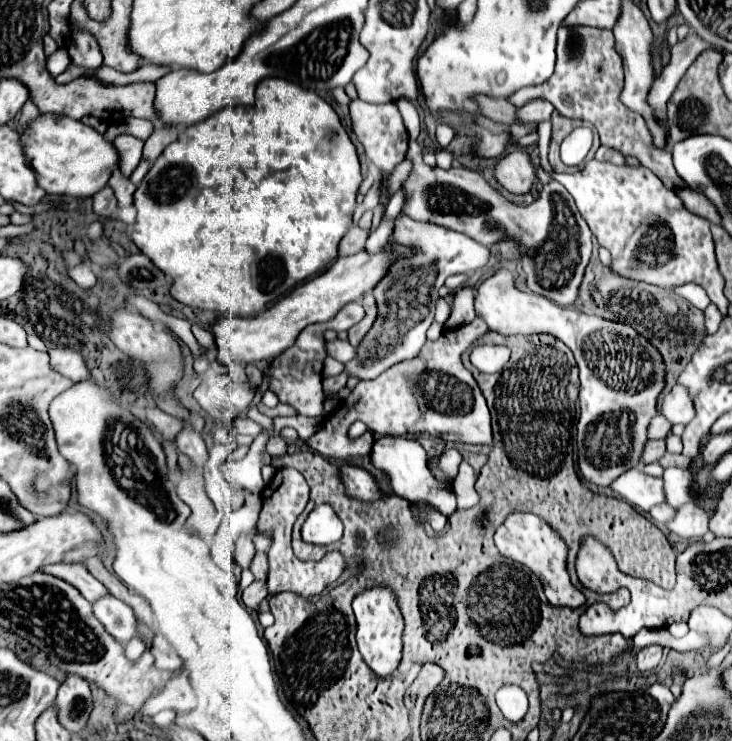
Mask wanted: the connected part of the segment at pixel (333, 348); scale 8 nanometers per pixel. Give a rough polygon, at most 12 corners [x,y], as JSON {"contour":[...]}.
{"contour":[[340,339],[326,343],[330,357],[348,363],[356,347]]}

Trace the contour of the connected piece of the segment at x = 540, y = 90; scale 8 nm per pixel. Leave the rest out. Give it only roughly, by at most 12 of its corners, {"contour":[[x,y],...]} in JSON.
{"contour":[[560,27],[554,75],[508,101],[546,99],[602,145],[686,189],[642,115],[620,101],[612,31]]}

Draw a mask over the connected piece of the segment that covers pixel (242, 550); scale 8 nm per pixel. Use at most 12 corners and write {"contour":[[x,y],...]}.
{"contour":[[241,536],[235,560],[249,569],[255,555],[252,538]]}

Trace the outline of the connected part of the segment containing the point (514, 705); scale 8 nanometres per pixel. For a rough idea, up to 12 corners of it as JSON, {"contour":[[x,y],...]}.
{"contour":[[516,685],[496,693],[502,715],[512,723],[528,713],[528,697]]}

